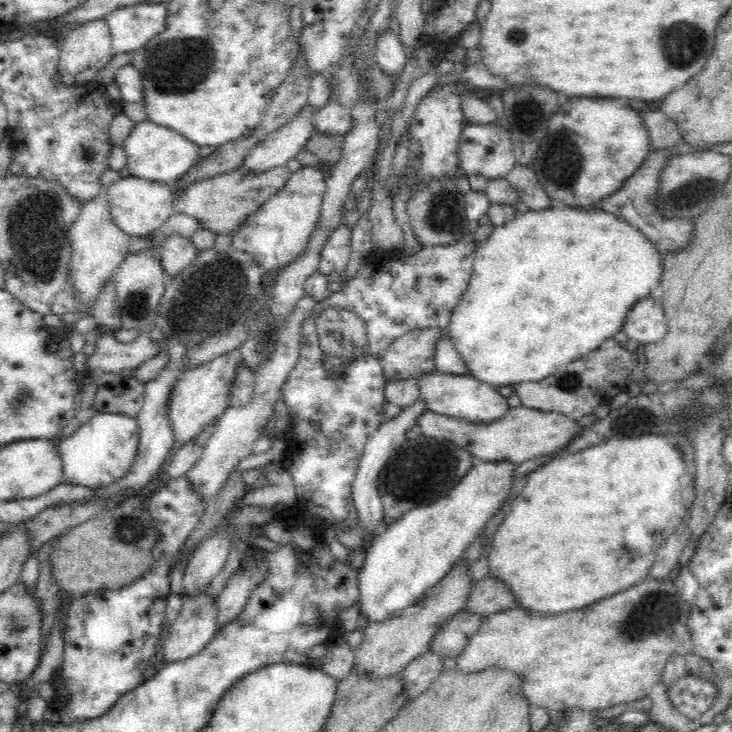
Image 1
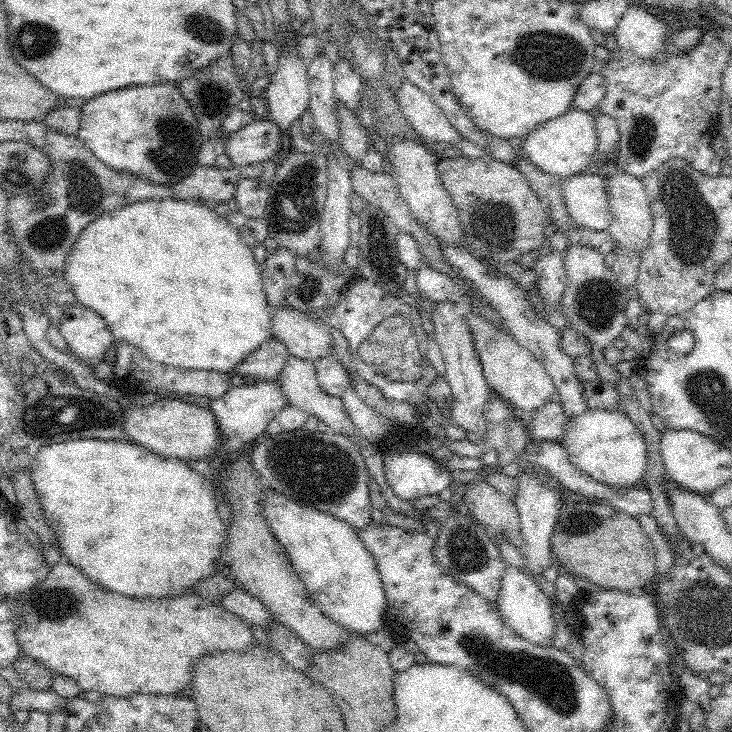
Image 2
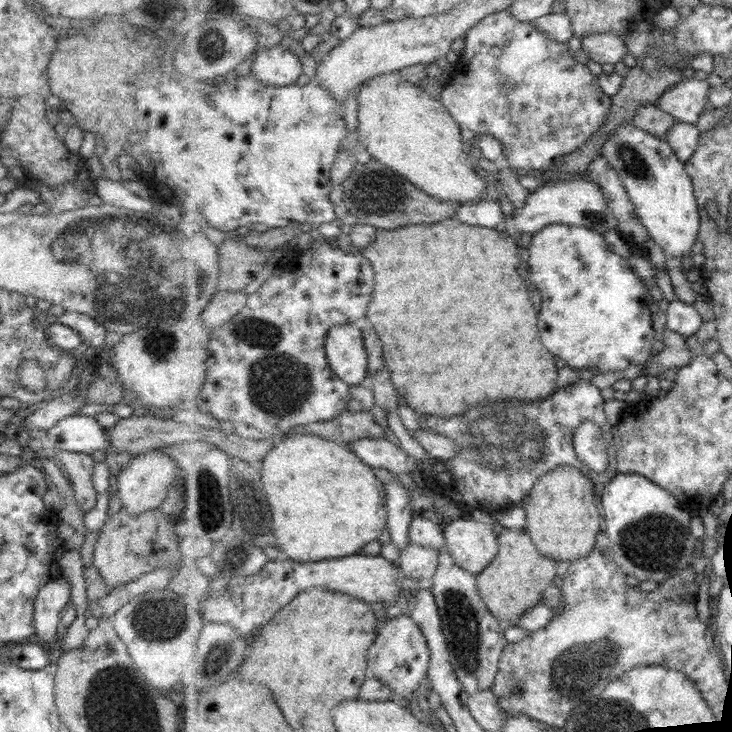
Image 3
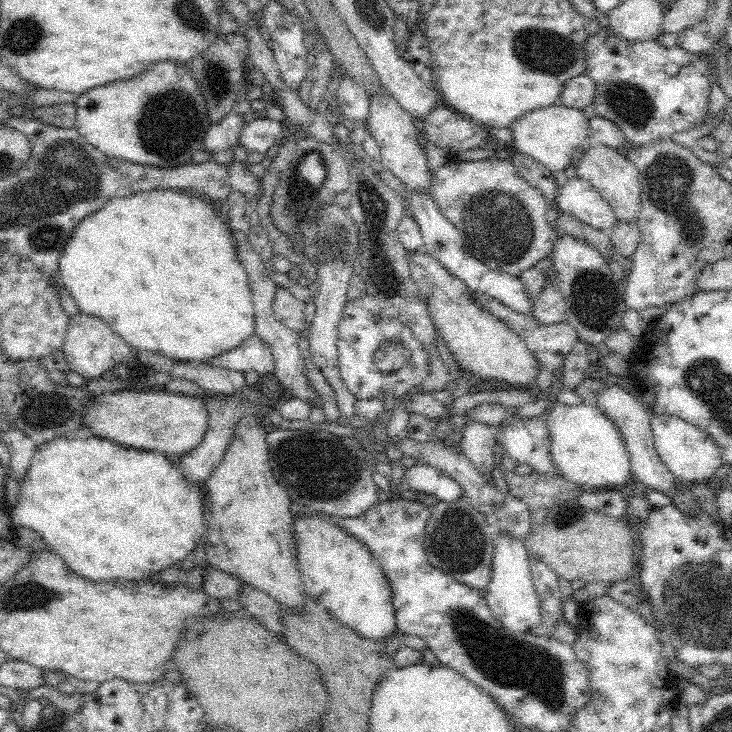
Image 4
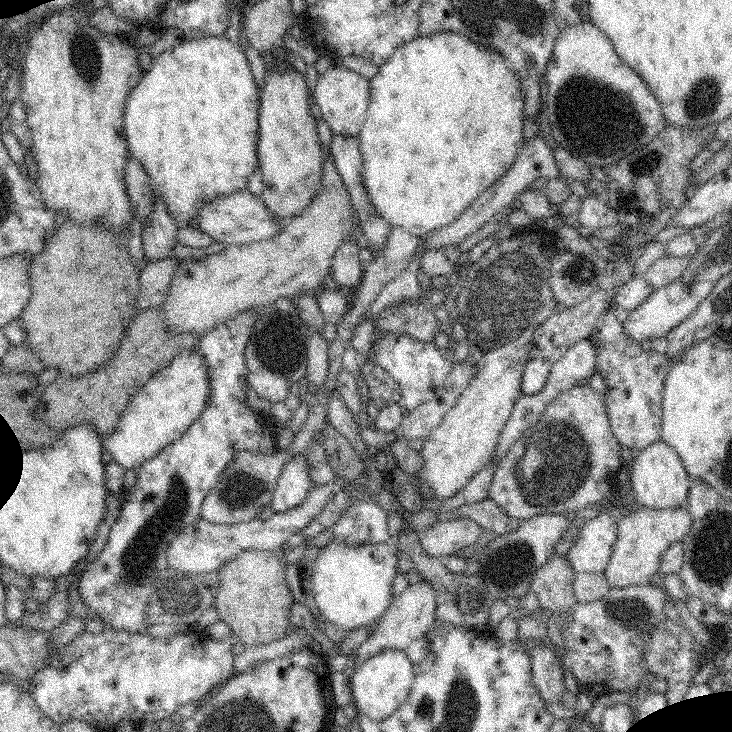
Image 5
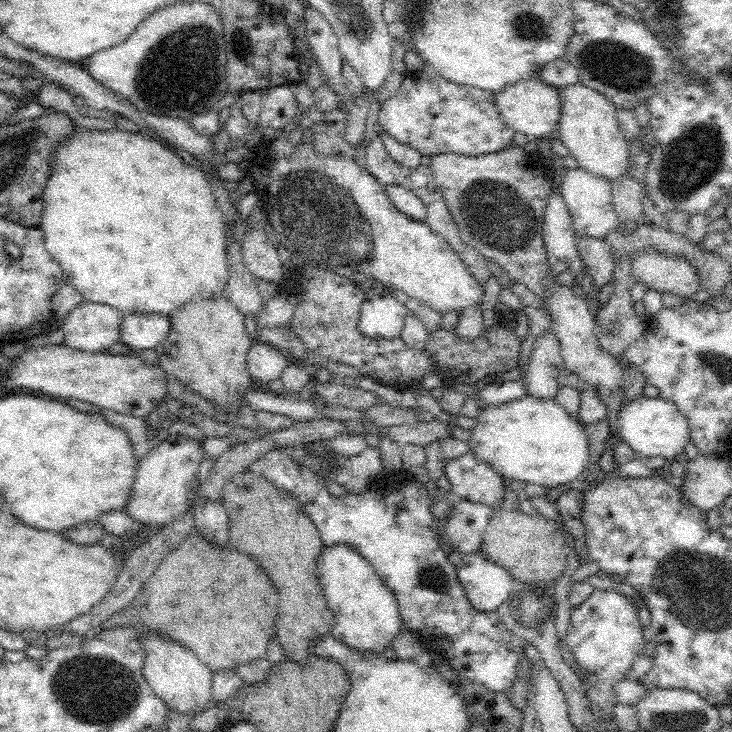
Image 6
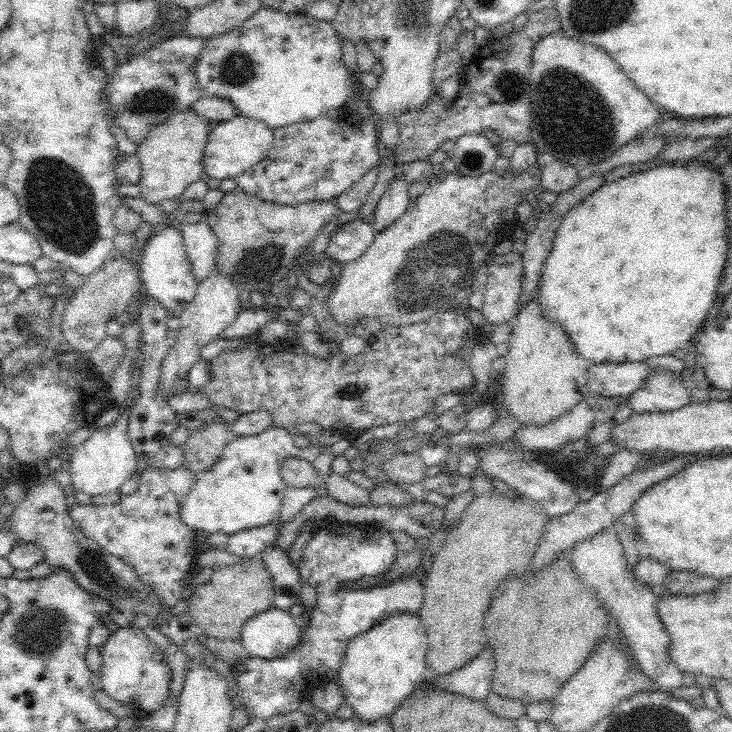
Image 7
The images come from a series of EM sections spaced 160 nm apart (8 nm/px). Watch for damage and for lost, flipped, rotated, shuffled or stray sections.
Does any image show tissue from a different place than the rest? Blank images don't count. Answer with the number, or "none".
3

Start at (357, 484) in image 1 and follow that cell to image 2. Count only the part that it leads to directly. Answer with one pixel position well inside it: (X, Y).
(298, 381)

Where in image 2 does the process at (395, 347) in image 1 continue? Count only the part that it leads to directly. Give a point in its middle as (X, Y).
(306, 340)

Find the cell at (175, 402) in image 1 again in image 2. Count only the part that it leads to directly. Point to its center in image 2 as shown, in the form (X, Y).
(518, 378)

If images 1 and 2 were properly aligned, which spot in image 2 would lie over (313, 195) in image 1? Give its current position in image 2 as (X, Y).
(418, 195)

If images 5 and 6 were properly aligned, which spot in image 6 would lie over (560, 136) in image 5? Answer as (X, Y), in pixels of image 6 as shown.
(185, 124)

